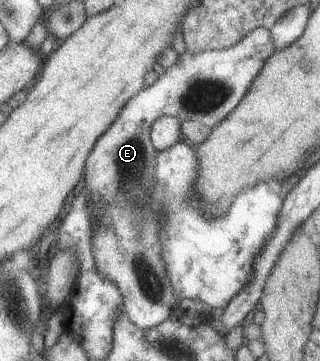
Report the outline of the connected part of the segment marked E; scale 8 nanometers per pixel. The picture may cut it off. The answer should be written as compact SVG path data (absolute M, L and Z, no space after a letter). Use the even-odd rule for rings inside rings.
M258 28L242 42L228 49L192 53L188 50L180 55L180 60L154 82L140 91L126 104L118 119L95 143L85 168L85 184L91 193L91 210L95 211L96 233L93 238L95 264L99 272L114 281L123 294L123 306L131 319L143 329L149 329L163 323L176 310L179 298L169 277L167 262L164 260L161 232L158 232L158 220L152 212L151 193L157 180L157 156L159 150L154 146L151 130L153 124L164 115L185 119L194 119L211 129L218 127L232 115L251 91L252 84L263 72L264 64L276 53L276 44L272 40L270 29Z

